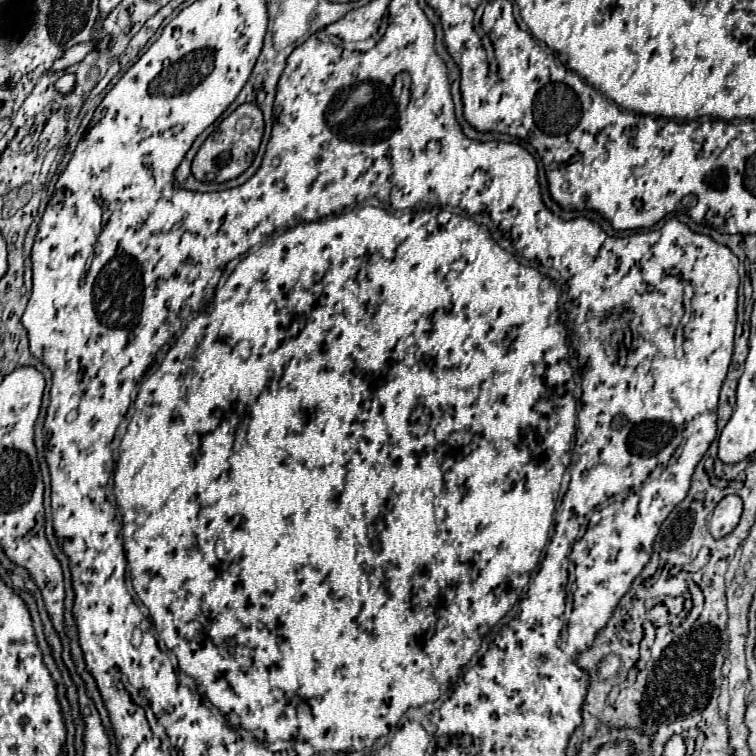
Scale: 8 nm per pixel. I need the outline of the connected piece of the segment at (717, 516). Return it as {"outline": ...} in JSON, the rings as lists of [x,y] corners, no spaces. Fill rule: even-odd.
{"outline":[[[730,494],[726,498],[722,498],[710,518],[710,532],[716,540],[724,538],[726,534],[730,534],[742,516],[742,498],[736,494]]]}

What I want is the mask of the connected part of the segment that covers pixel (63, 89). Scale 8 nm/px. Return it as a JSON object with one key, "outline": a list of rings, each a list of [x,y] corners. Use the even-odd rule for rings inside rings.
{"outline":[[[62,74],[58,80],[56,80],[56,92],[66,96],[66,94],[72,94],[74,92],[74,86],[76,86],[76,76],[74,74]]]}

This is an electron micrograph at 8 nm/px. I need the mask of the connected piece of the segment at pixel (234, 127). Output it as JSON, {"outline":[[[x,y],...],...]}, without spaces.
{"outline":[[[256,104],[238,106],[228,118],[224,118],[220,128],[206,138],[206,142],[202,144],[192,162],[192,174],[196,176],[196,180],[206,182],[228,182],[238,178],[252,164],[254,154],[260,148],[262,136],[264,136],[262,110]]]}

